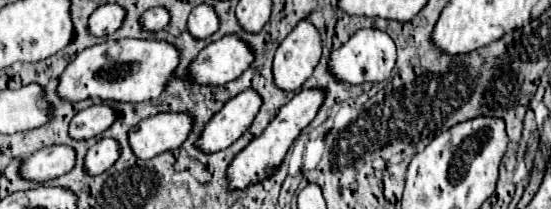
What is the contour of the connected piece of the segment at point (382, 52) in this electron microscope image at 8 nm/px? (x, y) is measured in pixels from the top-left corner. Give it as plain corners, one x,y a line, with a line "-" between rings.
359,30
355,36
351,36
339,50
331,52
329,58
331,70
337,78
349,84
365,84
365,82
383,82
389,78
393,66
395,66
395,42
391,40
389,34
381,30

